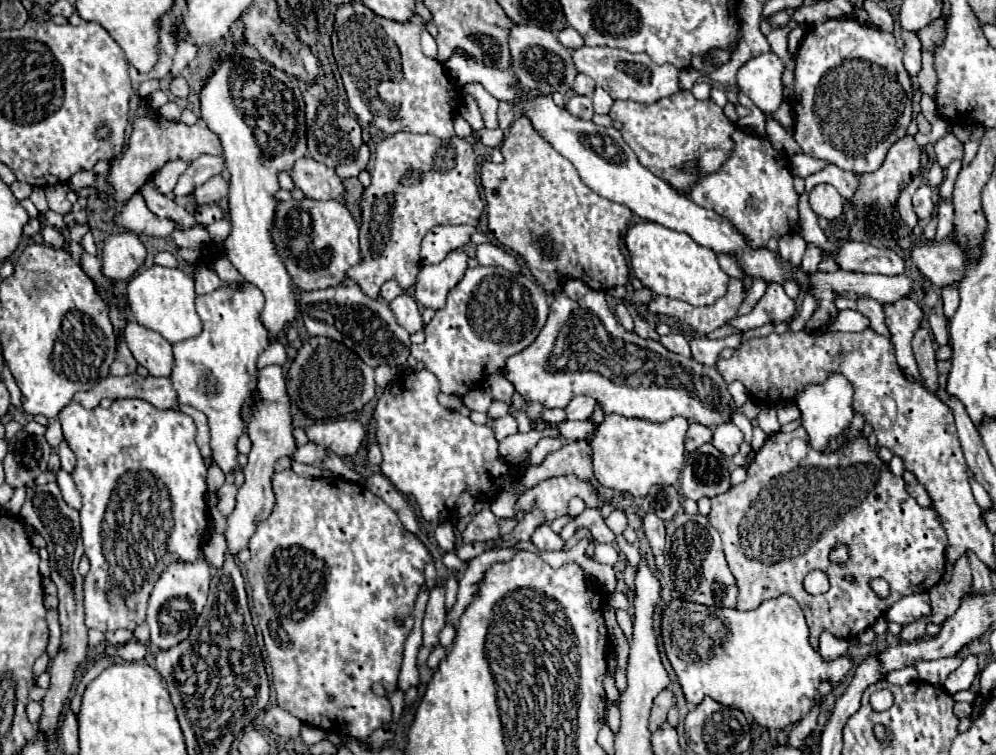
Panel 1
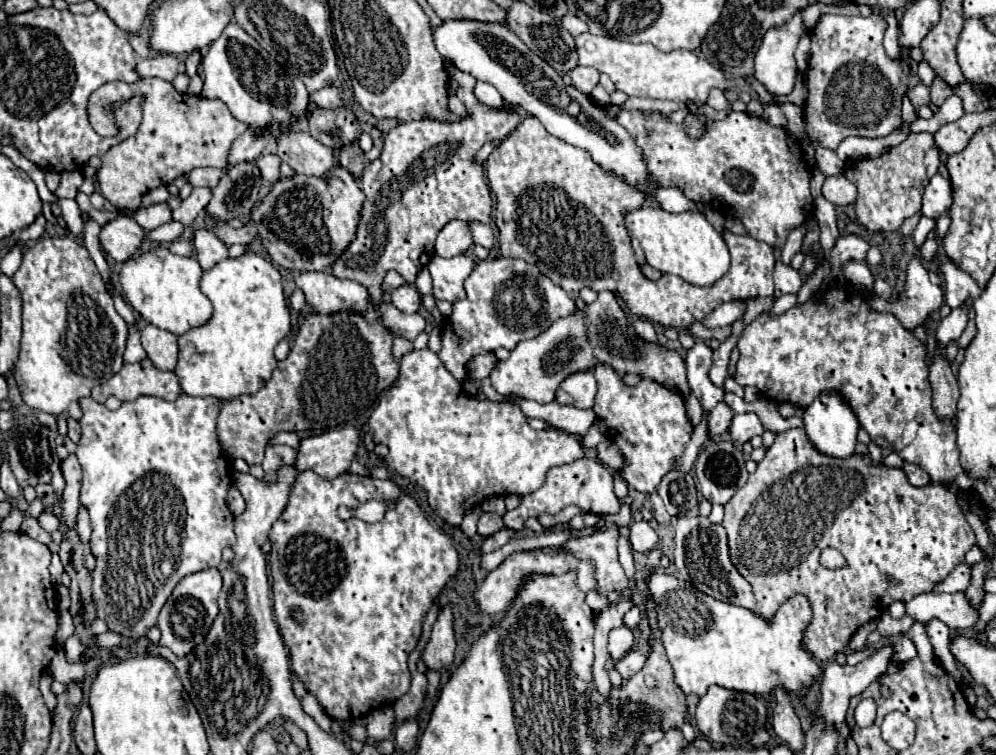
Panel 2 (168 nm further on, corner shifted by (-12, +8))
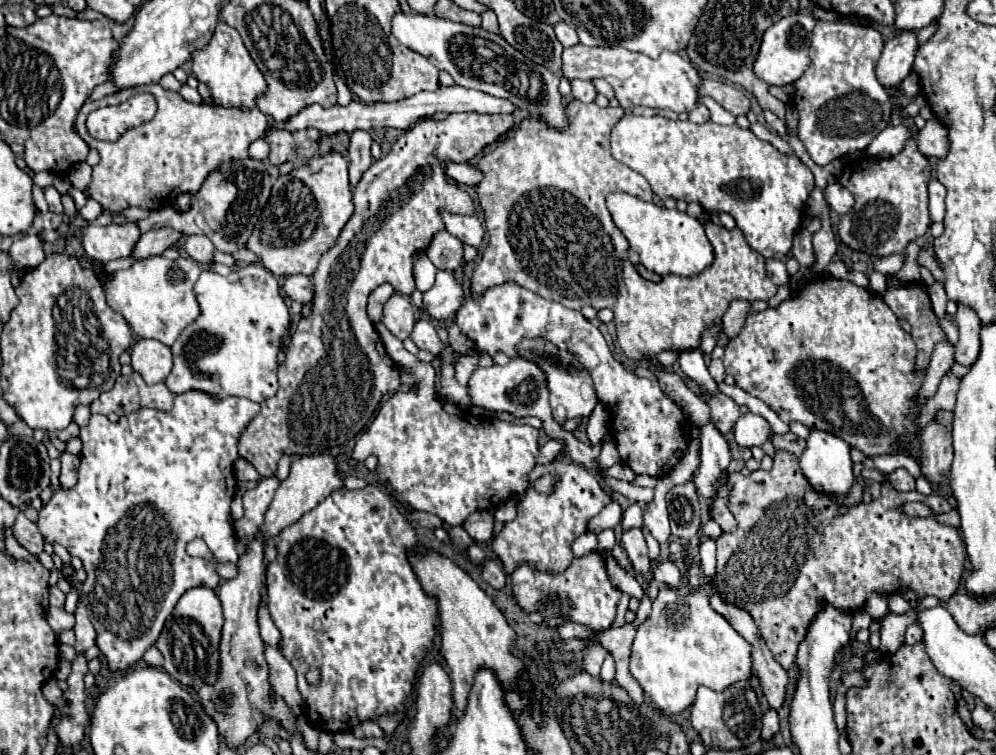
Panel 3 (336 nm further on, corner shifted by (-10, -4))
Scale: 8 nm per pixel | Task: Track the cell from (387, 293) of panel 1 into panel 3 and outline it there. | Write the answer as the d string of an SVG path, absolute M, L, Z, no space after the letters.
M382 284L376 290L372 290L372 294L368 296L368 316L374 324L380 322L382 318L382 306L384 302L394 294L394 288L390 284Z

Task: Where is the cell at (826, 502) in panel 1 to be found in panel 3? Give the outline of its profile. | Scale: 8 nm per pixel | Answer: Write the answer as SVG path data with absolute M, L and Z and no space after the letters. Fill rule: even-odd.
M782 450L776 452L774 466L768 472L756 470L750 476L742 476L740 472L728 474L728 490L728 508L738 520L738 532L722 534L716 540L716 592L720 592L724 602L744 608L754 618L762 640L784 670L798 670L794 656L802 636L806 636L810 616L818 612L818 596L830 600L830 604L838 604L838 608L846 608L846 612L854 612L856 608L862 610L870 592L890 596L900 588L910 588L920 598L936 596L946 602L960 586L966 552L962 552L958 530L936 520L938 514L952 510L948 500L938 494L926 496L916 490L902 494L886 482L878 500L870 504L862 502L858 508L846 510L840 502L814 492L798 468L798 458ZM912 500L924 502L932 514L928 518L910 518L902 514L898 508Z

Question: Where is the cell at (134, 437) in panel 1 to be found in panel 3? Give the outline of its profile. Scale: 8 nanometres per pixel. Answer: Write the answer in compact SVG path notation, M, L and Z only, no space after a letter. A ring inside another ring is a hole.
M188 390L182 394L174 396L174 406L168 412L162 410L154 410L154 408L140 408L128 416L122 416L116 424L110 422L106 416L102 414L92 414L90 424L80 428L80 440L84 444L82 452L80 452L80 468L78 468L78 482L72 488L60 488L40 510L40 518L38 518L38 530L42 534L42 538L50 544L62 544L70 554L78 556L84 564L84 570L88 574L86 582L82 584L82 602L86 604L90 622L96 630L96 644L100 648L100 652L104 654L104 658L108 660L108 668L110 670L126 670L132 664L136 664L144 652L158 640L166 618L172 614L176 602L180 600L180 596L196 586L206 586L206 588L216 588L220 582L220 576L216 572L218 564L224 562L238 562L238 552L236 552L236 538L234 538L234 528L230 522L230 502L236 494L236 478L234 478L234 462L240 458L238 454L238 438L242 436L242 432L246 430L248 422L260 412L260 404L252 402L248 398L236 398L236 396L228 396L228 398L216 398L208 392L202 390ZM194 538L202 538L208 546L208 550L212 552L212 558L192 558L186 554L186 544Z

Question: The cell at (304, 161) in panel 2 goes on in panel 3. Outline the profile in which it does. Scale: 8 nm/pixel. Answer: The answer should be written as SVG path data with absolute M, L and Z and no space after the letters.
M268 126L264 138L270 146L270 156L268 158L274 166L280 166L286 160L296 160L296 156L294 156L294 138L290 136L288 130Z

